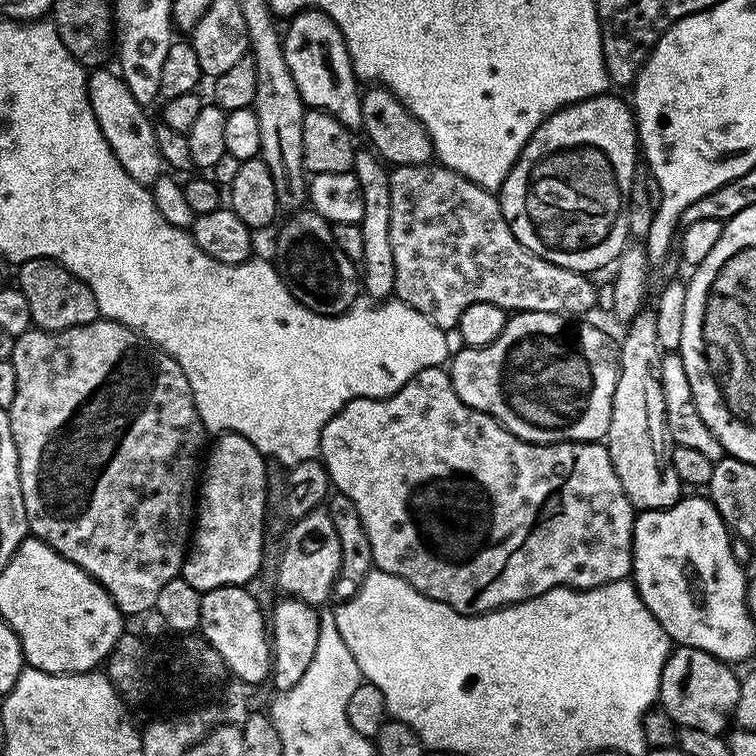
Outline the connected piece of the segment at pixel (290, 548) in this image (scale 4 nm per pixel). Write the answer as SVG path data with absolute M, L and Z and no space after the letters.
M327 507L315 508L301 520L291 525L284 548L280 552L280 565L276 567L274 579L280 583L285 597L302 600L313 606L321 606L334 596L336 578L340 574L342 546L338 546L338 534Z

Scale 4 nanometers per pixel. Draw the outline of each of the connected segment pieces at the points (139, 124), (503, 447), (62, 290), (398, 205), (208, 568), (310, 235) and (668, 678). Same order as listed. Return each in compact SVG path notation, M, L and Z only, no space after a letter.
M96 70L88 77L88 97L90 106L96 115L98 126L110 142L118 162L122 162L122 170L134 178L134 182L150 186L165 171L166 165L156 141L156 129L153 121L148 121L145 105L139 104L130 94L130 86L121 80L115 71Z
M443 367L427 368L418 374L414 374L414 378L410 378L392 396L385 396L383 398L361 398L359 400L352 400L349 404L344 405L335 416L331 416L330 419L324 423L324 429L320 435L320 451L318 456L325 470L328 471L331 487L335 489L339 495L350 498L350 502L354 502L354 506L362 518L362 526L370 538L373 565L381 572L394 574L398 578L410 582L410 586L414 586L422 595L428 596L432 600L440 600L443 604L450 605L456 612L463 612L469 616L479 616L485 612L494 612L496 609L503 608L509 604L521 604L523 600L529 600L535 596L540 596L543 592L549 592L552 588L565 587L583 590L585 588L597 588L598 586L609 584L615 580L629 579L632 570L632 521L634 519L634 509L632 503L628 501L626 494L622 490L622 482L618 482L618 474L610 462L610 454L608 453L607 447L600 442L527 444L525 440L520 440L514 434L507 432L493 416L488 416L485 412L477 410L477 408L467 408L462 402L462 398L458 398L458 394L454 390L451 375L449 375Z
M28 260L19 265L18 286L22 294L26 294L33 325L45 332L61 332L67 328L86 326L100 316L98 302L90 286L70 274L70 270L66 270L57 260Z
M431 163L419 164L418 166L393 167L390 172L390 250L394 250L394 293L395 299L401 300L406 306L418 310L430 322L434 322L442 329L457 327L462 318L462 310L466 306L474 306L474 302L490 302L494 306L518 312L559 312L561 316L569 318L580 318L583 312L593 311L596 308L595 283L591 284L589 277L583 272L575 272L569 268L558 266L549 260L543 260L538 254L534 254L510 230L506 218L500 209L500 201L489 189L478 186L474 181L467 180L464 176L459 176L456 172L451 172L443 166L432 168Z
M225 432L217 435L215 440L216 445L213 446L212 453L210 453L211 448L207 453L206 463L202 468L202 479L198 484L198 511L194 516L194 543L184 557L184 565L180 568L180 576L186 582L190 582L190 586L194 586L194 590L198 590L202 594L215 588L225 588L231 584L237 586L251 585L251 580L254 579L256 575L261 575L264 553L266 551L266 545L264 545L264 507L268 504L268 468L264 465L265 453L257 448L255 444L251 444L244 436L240 436L236 432Z
M301 210L279 225L274 263L293 298L312 312L323 316L341 316L358 300L358 268L334 243L334 234L326 218L317 212Z
M680 646L669 651L660 679L659 707L681 729L706 730L706 734L727 733L728 723L733 723L736 715L741 681L741 677L728 668L731 667L725 661L706 650Z

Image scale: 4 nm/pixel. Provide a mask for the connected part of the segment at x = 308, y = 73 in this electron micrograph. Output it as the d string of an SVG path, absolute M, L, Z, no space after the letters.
M309 8L295 13L287 24L288 29L285 27L282 32L286 66L290 66L290 74L294 74L294 82L305 105L309 109L321 108L323 112L337 116L346 127L359 129L362 92L359 87L356 89L358 77L352 69L344 35L336 23L325 12Z

